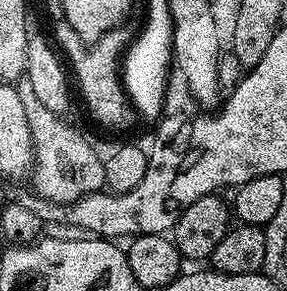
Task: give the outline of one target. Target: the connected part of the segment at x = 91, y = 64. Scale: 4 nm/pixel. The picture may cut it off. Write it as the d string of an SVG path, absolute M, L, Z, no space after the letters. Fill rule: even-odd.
M66 21L58 22L56 27L54 44L69 64L74 82L76 79L79 83L81 97L90 117L107 129L119 131L129 128L134 121L137 121L137 114L120 79L120 61L127 48L123 45L123 39L115 43L115 35L123 35L124 27L119 24L119 31L113 28L111 35L104 33L107 39L99 37L91 42L80 37L80 34Z

